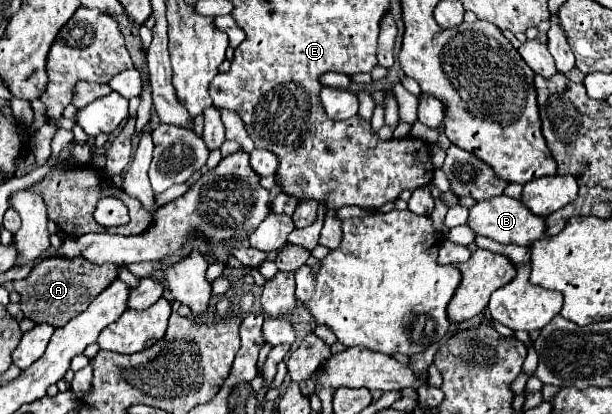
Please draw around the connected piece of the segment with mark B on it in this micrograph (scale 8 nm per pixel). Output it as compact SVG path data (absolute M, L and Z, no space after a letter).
M497 196L491 200L479 200L475 206L469 208L469 228L479 234L487 236L501 244L521 244L531 246L535 240L545 238L545 222L541 216L529 212L521 200L509 198L509 196Z

